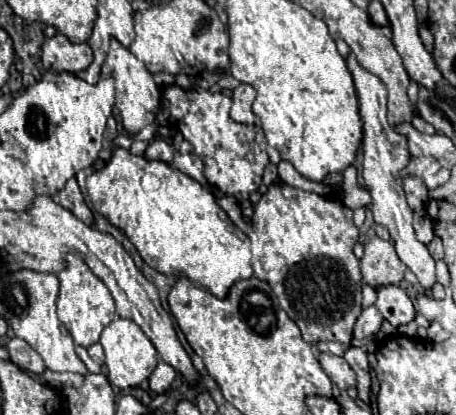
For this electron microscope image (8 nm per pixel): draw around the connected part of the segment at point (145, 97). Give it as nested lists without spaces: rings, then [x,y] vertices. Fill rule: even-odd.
[[[115,38],[111,40],[111,46],[109,46],[109,52],[107,52],[105,64],[103,64],[103,68],[101,68],[101,76],[115,80],[115,90],[117,90],[115,108],[119,110],[123,128],[127,130],[129,136],[139,134],[147,124],[153,124],[153,122],[155,122],[155,110],[157,110],[157,106],[159,106],[161,92],[159,92],[159,88],[157,88],[157,84],[155,84],[151,72],[145,68],[145,64],[139,62],[139,60],[137,60],[127,48],[123,48]]]

